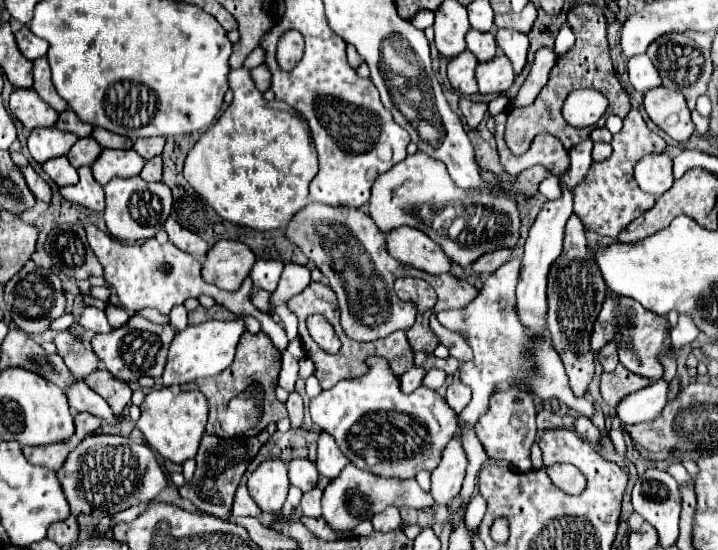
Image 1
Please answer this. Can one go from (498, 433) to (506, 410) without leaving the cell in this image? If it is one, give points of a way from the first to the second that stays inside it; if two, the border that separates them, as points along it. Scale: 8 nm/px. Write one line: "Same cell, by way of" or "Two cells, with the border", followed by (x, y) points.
Same cell, by way of (501, 422)

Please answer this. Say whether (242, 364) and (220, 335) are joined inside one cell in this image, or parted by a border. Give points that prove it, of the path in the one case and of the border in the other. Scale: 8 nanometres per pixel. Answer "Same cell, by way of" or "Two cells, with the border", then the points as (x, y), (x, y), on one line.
Two cells, with the border (192, 385), (198, 379), (205, 381), (208, 377), (221, 375), (221, 372), (224, 372), (231, 366), (236, 354), (238, 341), (241, 334), (245, 331)

